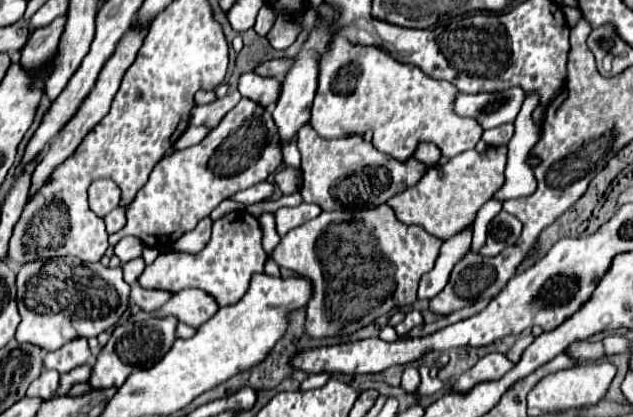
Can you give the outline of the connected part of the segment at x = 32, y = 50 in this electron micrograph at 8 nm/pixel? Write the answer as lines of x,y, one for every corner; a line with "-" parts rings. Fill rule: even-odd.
55,18
49,26
37,28
31,34
25,48
21,50
21,64
33,72
37,72
37,68
43,68
47,58
51,60
55,56
63,28
65,28
65,18

